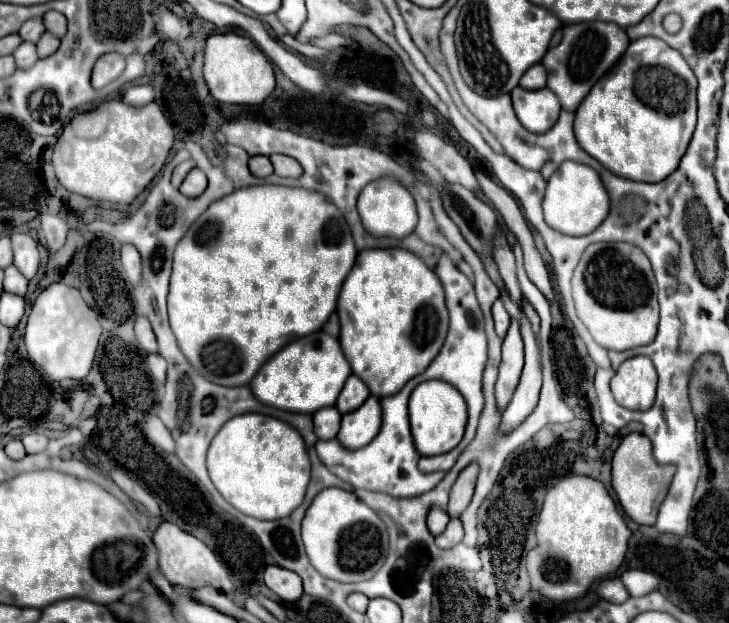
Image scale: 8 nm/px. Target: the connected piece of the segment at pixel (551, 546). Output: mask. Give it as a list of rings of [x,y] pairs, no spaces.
[[[570,475],[570,477],[562,477],[546,493],[542,511],[538,515],[536,537],[538,537],[538,545],[522,557],[530,577],[530,589],[550,601],[572,601],[584,597],[594,581],[618,571],[626,555],[630,529],[626,527],[622,515],[616,509],[616,503],[612,501],[612,497],[608,495],[606,487],[600,481],[584,475]]]

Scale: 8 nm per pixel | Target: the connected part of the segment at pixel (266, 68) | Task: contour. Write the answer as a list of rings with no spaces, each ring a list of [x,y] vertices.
[[[236,33],[210,35],[204,49],[204,79],[210,95],[220,103],[260,105],[274,91],[274,69],[252,39]]]

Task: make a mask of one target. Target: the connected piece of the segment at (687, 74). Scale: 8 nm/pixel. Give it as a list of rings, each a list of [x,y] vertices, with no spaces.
[[[656,37],[630,43],[620,63],[590,89],[576,109],[578,145],[624,179],[658,183],[680,163],[696,127],[696,77],[684,57]]]

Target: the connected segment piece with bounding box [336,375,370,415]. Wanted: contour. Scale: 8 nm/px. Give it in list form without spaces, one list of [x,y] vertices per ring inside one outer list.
[[[350,375],[344,389],[340,391],[340,397],[336,401],[336,409],[344,415],[344,413],[350,413],[352,409],[358,409],[366,399],[368,399],[370,391],[368,387],[356,377],[356,375]]]

